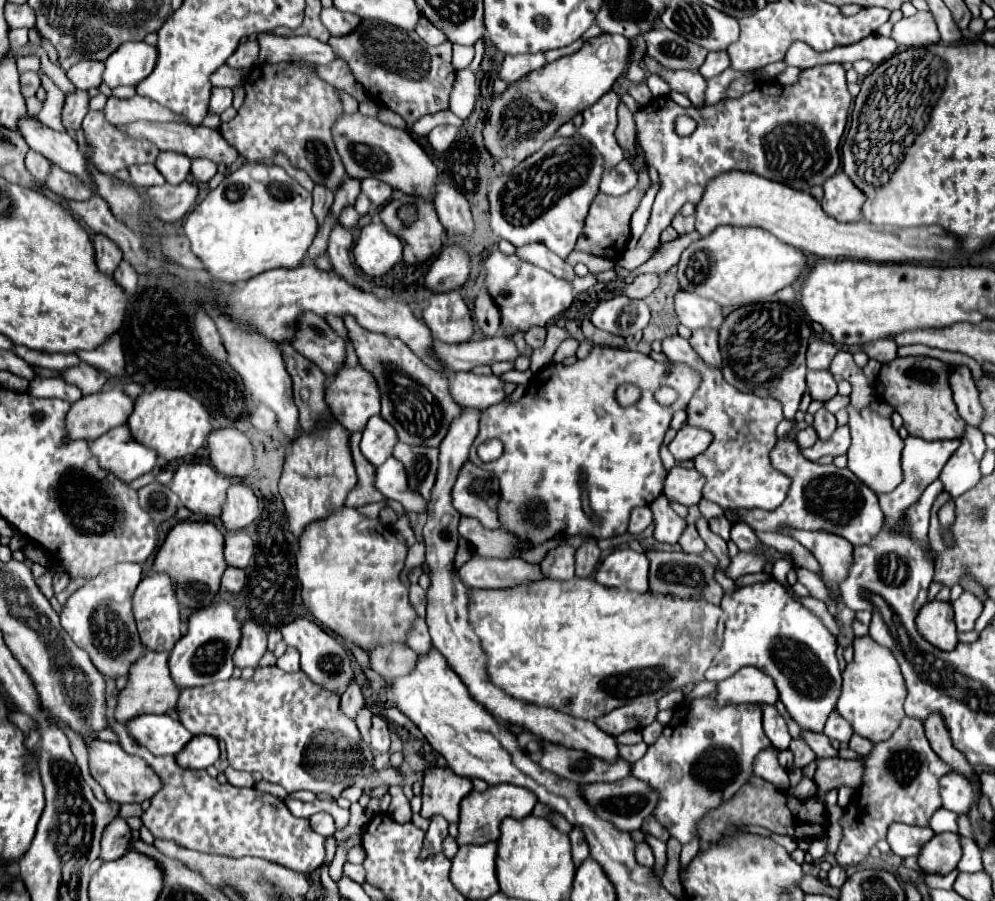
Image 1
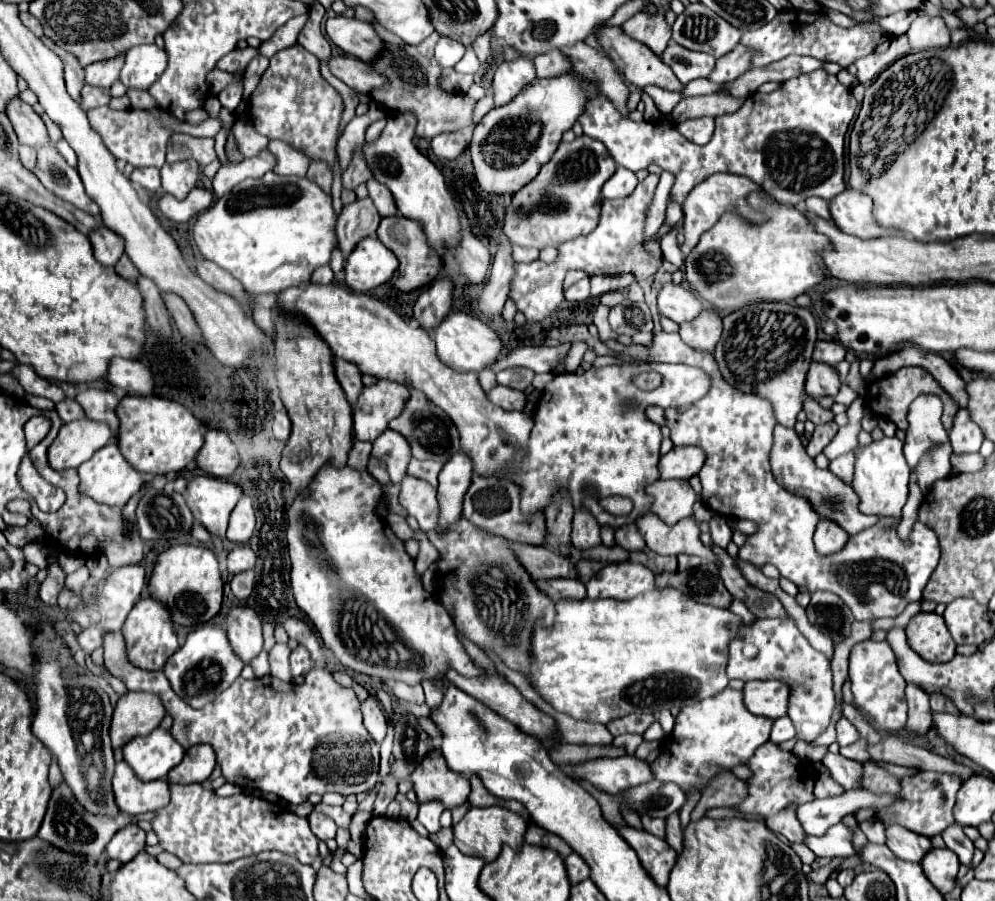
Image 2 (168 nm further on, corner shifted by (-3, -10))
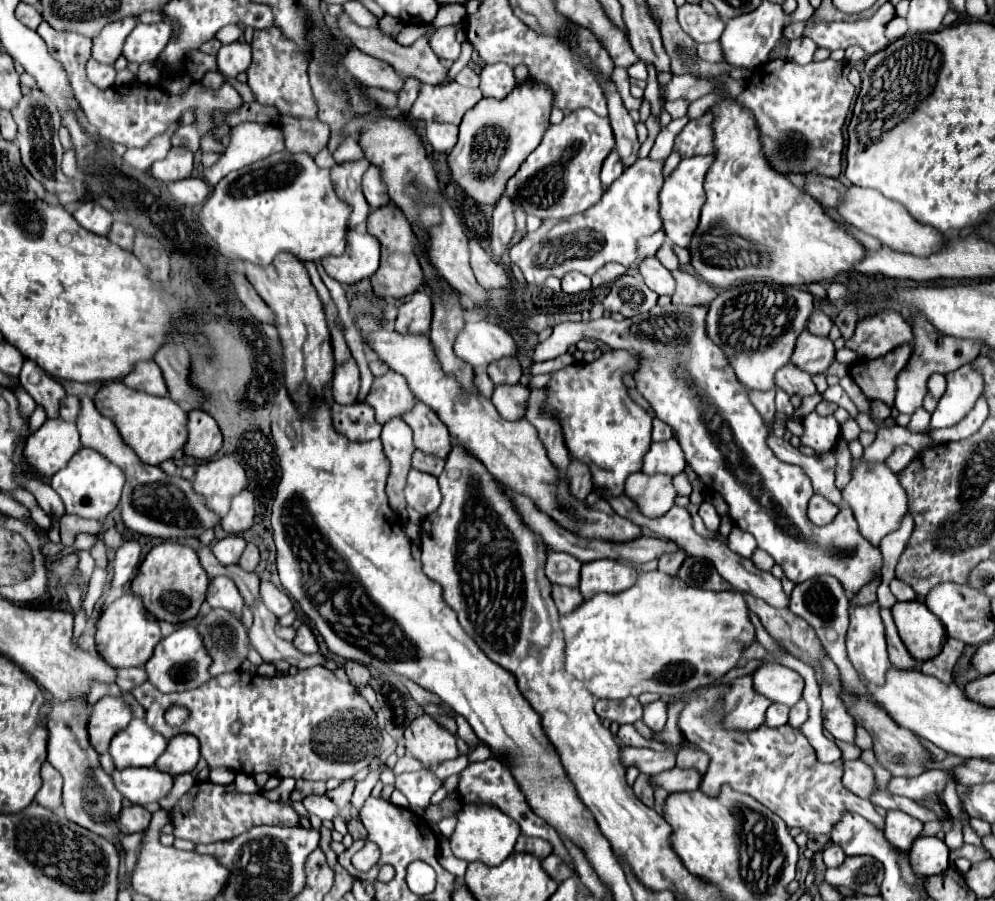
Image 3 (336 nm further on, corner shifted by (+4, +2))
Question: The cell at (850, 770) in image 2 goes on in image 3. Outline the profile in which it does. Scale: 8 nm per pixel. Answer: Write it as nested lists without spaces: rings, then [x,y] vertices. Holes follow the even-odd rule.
[[[844,760],[842,784],[860,798],[868,798],[876,788],[874,772],[862,760]]]

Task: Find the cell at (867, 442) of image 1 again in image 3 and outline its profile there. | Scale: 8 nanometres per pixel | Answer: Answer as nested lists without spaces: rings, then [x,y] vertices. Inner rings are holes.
[[[860,462],[852,470],[852,480],[842,490],[842,498],[852,508],[862,536],[876,546],[880,544],[880,540],[886,534],[890,534],[898,528],[902,516],[908,512],[906,492],[900,486],[896,474],[892,470],[888,470],[886,462]]]

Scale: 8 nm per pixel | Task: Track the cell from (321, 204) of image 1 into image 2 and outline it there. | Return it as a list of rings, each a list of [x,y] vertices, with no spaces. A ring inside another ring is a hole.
[[[311,160],[309,164],[309,170],[307,170],[307,178],[311,178],[313,182],[317,182],[323,190],[331,192],[331,166],[327,162],[321,162],[321,160]]]

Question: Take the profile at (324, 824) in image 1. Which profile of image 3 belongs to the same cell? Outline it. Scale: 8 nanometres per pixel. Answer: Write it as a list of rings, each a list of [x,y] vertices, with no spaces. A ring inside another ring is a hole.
[[[322,794],[322,796],[306,796],[302,800],[302,804],[308,810],[308,814],[316,814],[322,820],[332,820],[336,816],[336,804],[326,794]]]

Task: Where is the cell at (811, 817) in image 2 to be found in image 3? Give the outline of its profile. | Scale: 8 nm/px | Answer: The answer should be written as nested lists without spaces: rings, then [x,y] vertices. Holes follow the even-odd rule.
[[[928,770],[916,778],[892,778],[886,790],[890,794],[906,796],[912,800],[922,800],[932,792],[942,794],[944,782],[946,782],[946,774],[942,770]]]

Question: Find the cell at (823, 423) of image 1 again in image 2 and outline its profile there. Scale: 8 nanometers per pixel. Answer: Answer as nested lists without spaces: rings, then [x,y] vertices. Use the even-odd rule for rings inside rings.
[[[803,394],[803,398],[805,398],[805,400],[803,400],[803,410],[805,410],[805,414],[807,414],[807,420],[811,420],[815,426],[833,420],[833,412],[821,408],[815,398],[811,398],[811,396],[807,396],[807,394]]]

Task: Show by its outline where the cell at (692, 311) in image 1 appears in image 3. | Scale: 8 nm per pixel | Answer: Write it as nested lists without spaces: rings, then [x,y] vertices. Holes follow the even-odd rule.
[[[644,258],[640,264],[640,274],[650,290],[658,296],[672,296],[676,290],[676,280],[672,274],[658,262],[658,258]]]

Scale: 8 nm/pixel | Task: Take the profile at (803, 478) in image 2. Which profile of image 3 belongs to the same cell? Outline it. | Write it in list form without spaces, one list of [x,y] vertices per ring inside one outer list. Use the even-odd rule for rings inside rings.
[[[750,390],[750,400],[756,406],[756,410],[760,412],[760,416],[764,418],[764,424],[768,428],[772,428],[772,420],[776,414],[776,406],[774,406],[774,390],[768,392],[760,392],[760,390]]]

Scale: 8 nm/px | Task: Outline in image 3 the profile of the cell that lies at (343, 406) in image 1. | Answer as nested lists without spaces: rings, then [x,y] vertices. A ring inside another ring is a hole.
[[[386,372],[380,378],[374,378],[370,394],[364,400],[374,408],[374,416],[378,424],[388,422],[394,416],[404,414],[416,404],[416,396],[406,384],[406,378],[396,372]]]

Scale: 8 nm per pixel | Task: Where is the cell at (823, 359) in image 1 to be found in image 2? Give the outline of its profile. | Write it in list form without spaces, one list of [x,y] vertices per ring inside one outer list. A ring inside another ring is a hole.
[[[819,340],[819,342],[815,344],[813,360],[825,362],[825,364],[829,364],[829,366],[837,366],[843,358],[845,358],[845,348],[843,348],[839,342]]]

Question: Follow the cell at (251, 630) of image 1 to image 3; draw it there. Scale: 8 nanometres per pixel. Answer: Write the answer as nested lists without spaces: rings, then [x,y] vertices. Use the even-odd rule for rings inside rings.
[[[216,576],[216,578],[212,578],[212,582],[208,586],[206,602],[212,608],[224,608],[224,610],[232,612],[236,618],[242,618],[244,600],[242,600],[236,584],[228,576]]]

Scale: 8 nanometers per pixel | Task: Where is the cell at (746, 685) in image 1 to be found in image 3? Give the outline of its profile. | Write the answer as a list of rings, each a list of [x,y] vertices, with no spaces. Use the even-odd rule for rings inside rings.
[[[768,662],[752,674],[752,680],[754,680],[754,690],[772,702],[794,706],[802,698],[804,680],[798,672],[786,666]]]

